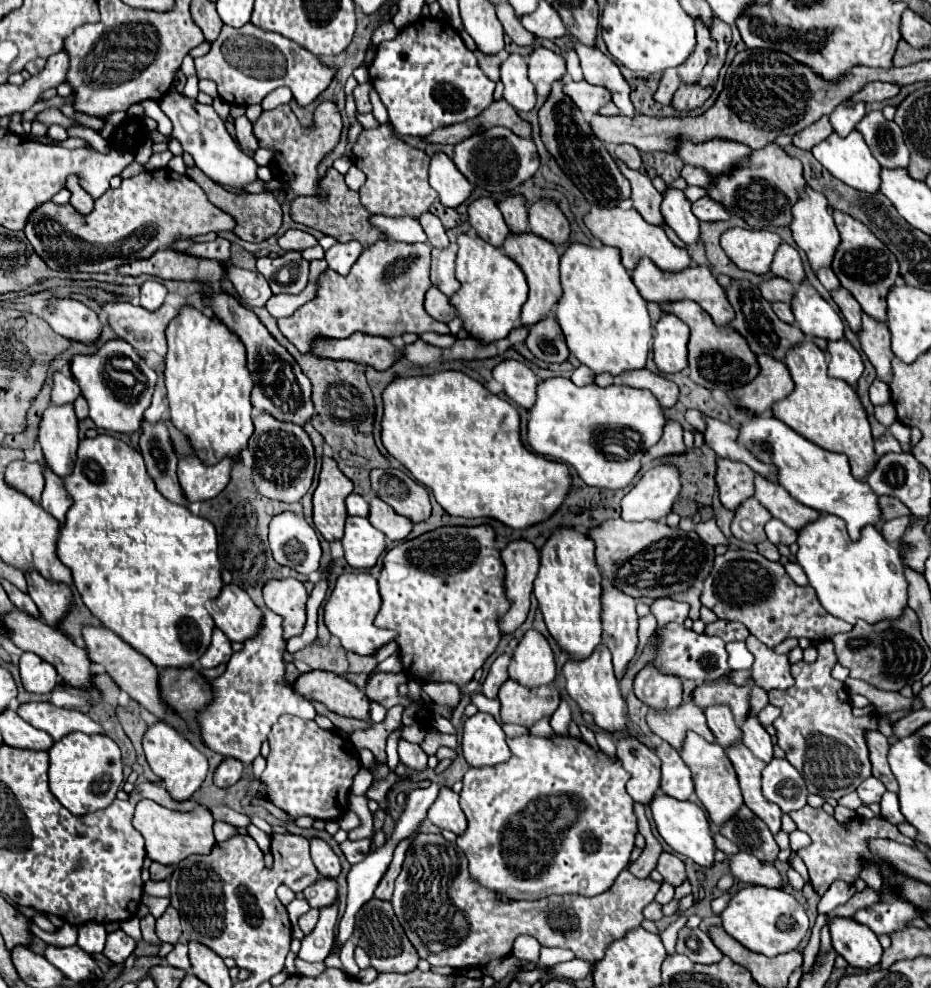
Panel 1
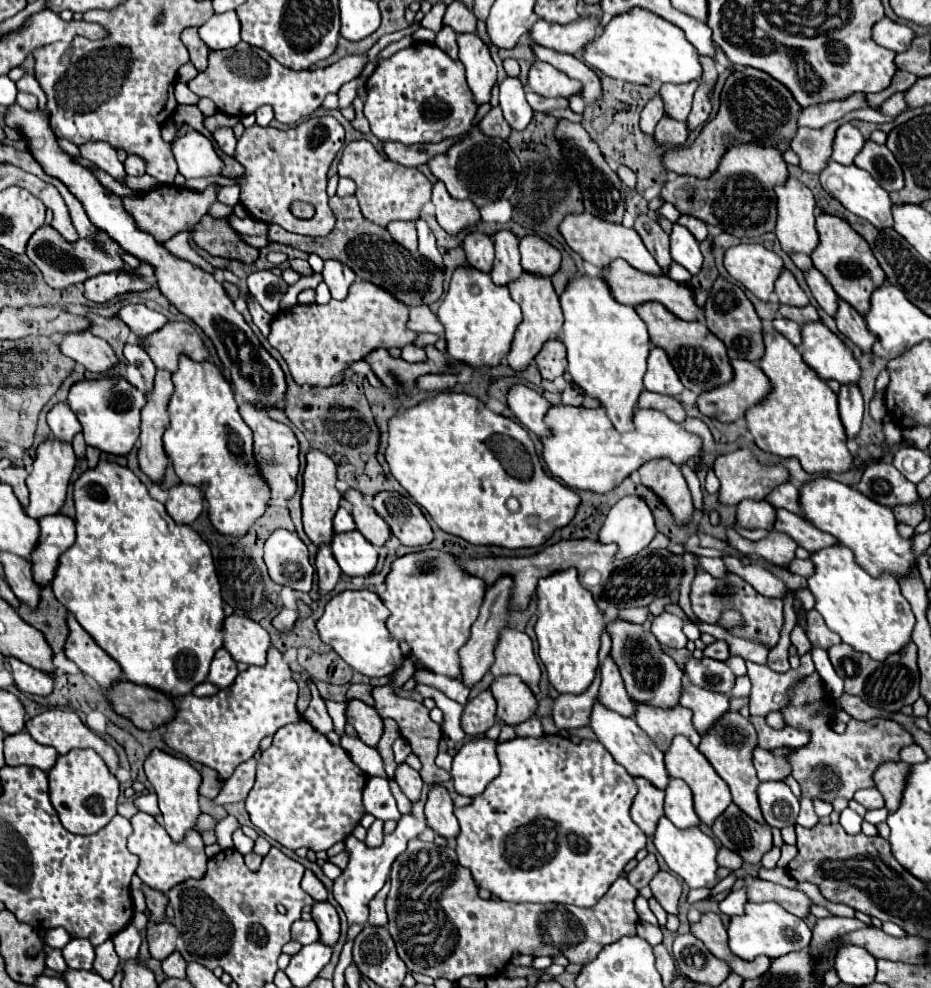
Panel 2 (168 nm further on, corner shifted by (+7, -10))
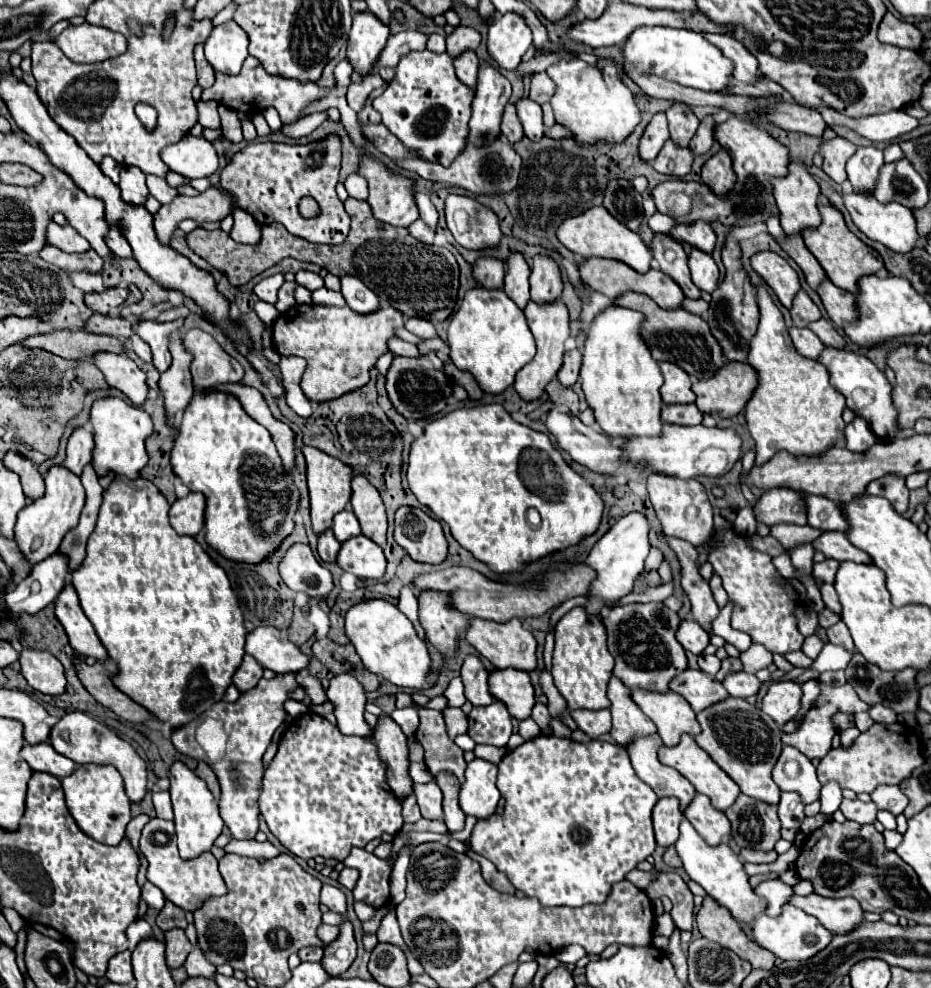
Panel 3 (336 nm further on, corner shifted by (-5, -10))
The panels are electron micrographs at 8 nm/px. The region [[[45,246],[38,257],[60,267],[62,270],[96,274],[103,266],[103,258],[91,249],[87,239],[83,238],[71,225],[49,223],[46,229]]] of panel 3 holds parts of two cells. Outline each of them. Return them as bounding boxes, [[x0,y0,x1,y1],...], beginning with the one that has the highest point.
[[45,223,91,254],[38,246,103,274]]

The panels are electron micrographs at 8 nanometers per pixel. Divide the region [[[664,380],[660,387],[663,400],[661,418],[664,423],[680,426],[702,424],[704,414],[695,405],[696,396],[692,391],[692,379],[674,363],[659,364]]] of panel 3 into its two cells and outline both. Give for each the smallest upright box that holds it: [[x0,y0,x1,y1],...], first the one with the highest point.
[[659,362,696,404],[661,404,704,426]]

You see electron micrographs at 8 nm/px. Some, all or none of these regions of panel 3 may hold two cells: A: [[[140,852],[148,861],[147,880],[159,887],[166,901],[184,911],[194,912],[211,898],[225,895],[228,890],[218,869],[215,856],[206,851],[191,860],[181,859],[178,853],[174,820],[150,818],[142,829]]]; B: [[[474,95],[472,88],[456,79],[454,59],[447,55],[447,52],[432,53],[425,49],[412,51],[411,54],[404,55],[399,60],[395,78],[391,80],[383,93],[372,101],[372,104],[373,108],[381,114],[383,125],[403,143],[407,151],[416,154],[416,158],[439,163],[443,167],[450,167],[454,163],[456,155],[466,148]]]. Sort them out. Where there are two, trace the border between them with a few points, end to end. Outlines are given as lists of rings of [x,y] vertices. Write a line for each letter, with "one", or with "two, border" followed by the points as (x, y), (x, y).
A: one
B: one

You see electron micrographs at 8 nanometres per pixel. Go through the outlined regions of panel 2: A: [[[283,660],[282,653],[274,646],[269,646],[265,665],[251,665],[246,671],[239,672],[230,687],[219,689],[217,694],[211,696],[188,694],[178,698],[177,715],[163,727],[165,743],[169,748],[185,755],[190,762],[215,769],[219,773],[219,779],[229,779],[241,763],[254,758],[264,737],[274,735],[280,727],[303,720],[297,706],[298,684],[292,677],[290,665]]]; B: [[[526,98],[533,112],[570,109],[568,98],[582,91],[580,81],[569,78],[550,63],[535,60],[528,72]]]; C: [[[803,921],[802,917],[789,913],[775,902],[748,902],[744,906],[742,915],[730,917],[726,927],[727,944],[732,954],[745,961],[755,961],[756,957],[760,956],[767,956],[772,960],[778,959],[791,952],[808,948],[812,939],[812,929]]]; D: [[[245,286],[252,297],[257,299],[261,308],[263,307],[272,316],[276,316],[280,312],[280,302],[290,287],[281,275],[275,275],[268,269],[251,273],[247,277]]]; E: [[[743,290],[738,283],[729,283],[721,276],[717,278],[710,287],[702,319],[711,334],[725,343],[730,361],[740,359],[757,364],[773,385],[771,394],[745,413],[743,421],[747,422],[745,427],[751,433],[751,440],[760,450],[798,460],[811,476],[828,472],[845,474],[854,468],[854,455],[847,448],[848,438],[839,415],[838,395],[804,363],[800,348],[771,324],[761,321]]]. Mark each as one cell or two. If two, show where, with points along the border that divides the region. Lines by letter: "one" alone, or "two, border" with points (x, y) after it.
A: one
B: two, border (527, 87), (539, 95), (567, 98)
C: one
D: one
E: two, border (765, 324), (762, 327), (764, 350), (760, 365)

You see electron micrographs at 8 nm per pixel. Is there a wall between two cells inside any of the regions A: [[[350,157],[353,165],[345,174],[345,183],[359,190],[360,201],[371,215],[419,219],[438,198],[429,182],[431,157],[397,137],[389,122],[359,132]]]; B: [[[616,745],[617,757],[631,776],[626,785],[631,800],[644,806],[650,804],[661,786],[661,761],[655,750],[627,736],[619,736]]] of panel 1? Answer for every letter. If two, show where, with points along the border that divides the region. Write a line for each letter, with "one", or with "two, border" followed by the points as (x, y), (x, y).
A: two, border (353, 165), (355, 164), (365, 176), (363, 183), (358, 189)
B: one

